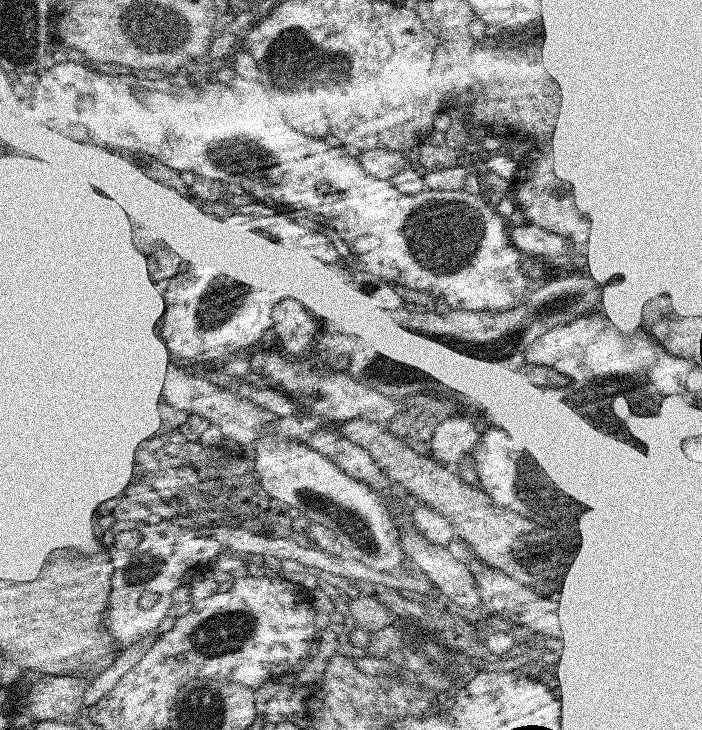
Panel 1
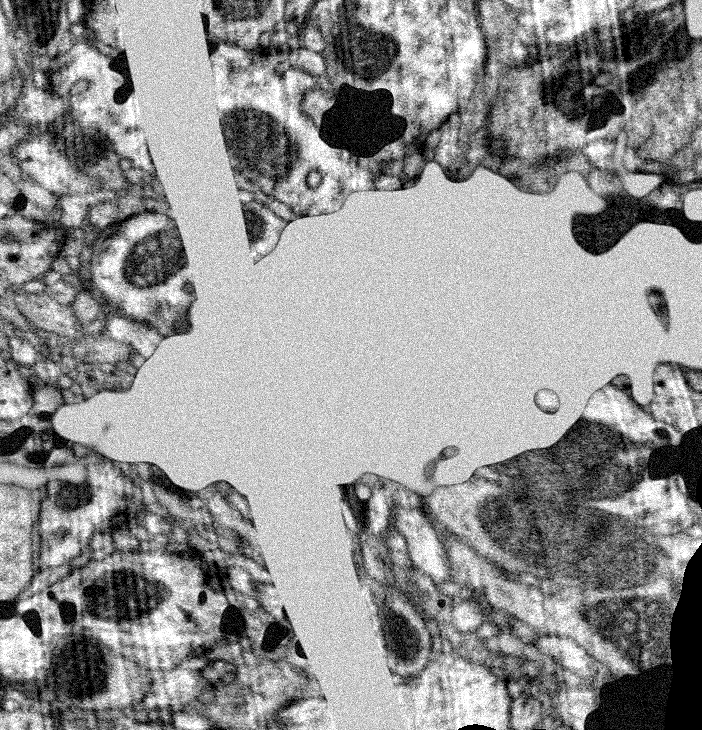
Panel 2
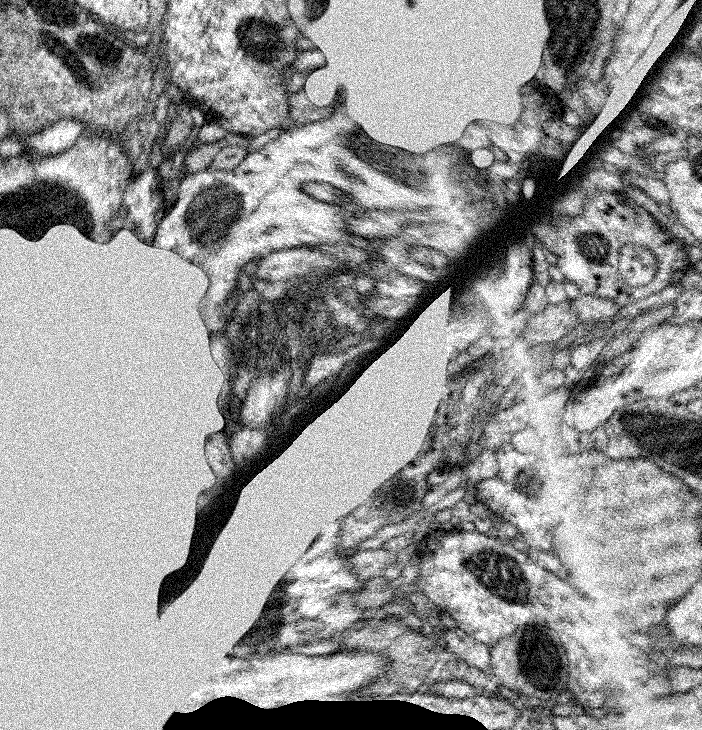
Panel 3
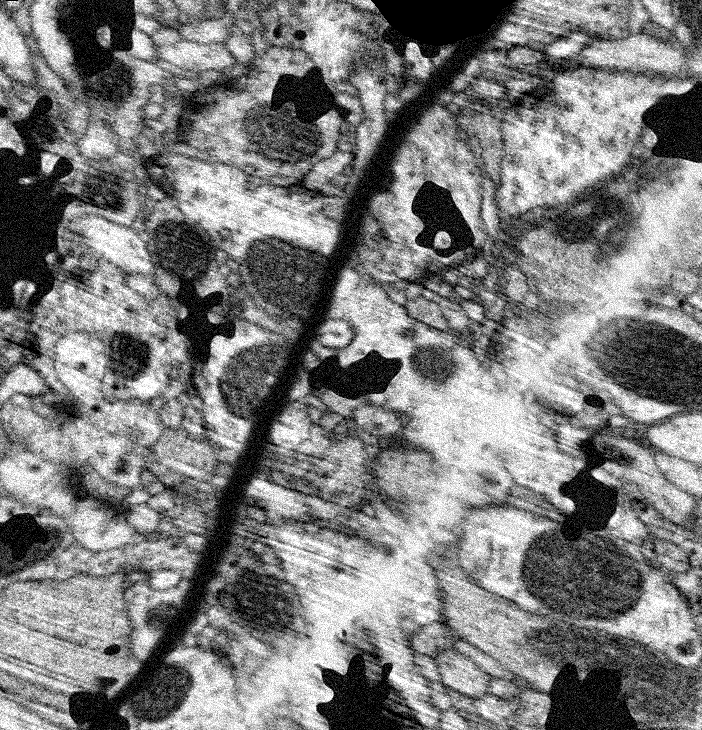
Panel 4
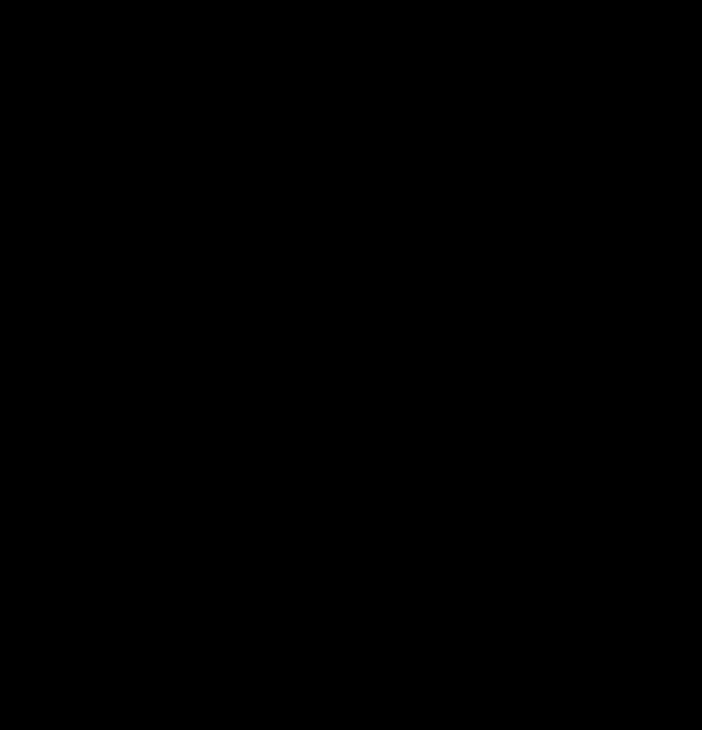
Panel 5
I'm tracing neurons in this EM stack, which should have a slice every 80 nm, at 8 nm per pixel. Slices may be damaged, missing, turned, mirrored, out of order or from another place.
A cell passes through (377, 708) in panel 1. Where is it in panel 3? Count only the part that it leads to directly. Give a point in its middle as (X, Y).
(421, 661)

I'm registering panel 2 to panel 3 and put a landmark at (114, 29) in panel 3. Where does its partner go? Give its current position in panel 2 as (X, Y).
(556, 56)

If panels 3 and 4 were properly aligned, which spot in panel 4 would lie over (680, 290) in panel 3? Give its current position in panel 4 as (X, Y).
(38, 388)

